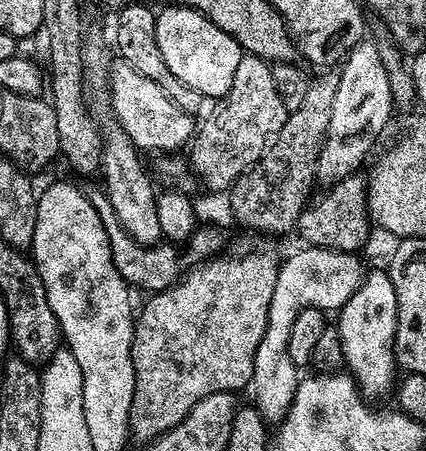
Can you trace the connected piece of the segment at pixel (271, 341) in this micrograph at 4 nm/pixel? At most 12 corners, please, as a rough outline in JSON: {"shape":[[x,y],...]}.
{"shape":[[313,246],[278,268],[249,384],[271,425],[301,382],[297,315],[340,310],[367,272],[354,252]]}

